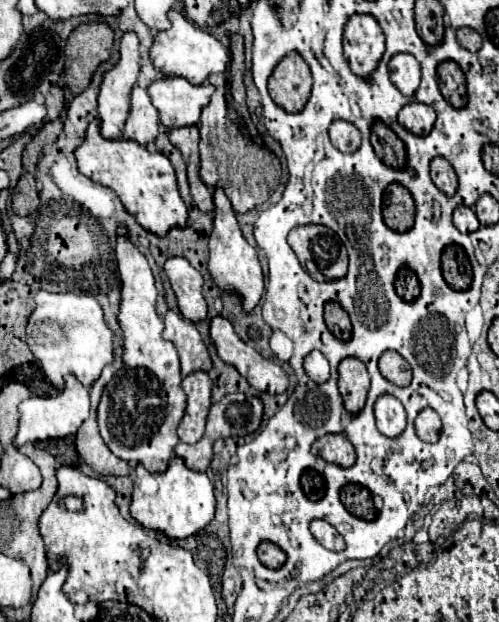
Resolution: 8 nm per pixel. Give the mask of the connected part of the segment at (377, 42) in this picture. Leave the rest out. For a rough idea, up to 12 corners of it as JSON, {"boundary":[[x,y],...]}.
{"boundary":[[370,15],[344,29],[344,55],[370,79],[384,55],[384,35]]}

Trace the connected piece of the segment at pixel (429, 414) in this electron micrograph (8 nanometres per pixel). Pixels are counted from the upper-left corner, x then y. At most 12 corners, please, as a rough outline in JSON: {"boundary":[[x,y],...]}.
{"boundary":[[426,407],[416,417],[420,439],[434,443],[440,437],[440,417]]}

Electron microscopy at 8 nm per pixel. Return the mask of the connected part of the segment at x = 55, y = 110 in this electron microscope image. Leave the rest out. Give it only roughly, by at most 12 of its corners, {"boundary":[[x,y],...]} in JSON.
{"boundary":[[54,85],[46,95],[48,119],[60,117],[64,91]]}

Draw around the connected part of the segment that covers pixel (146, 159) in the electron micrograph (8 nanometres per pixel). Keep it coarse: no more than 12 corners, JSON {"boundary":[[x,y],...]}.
{"boundary":[[132,141],[76,149],[80,173],[114,189],[146,231],[186,227],[174,167]]}

